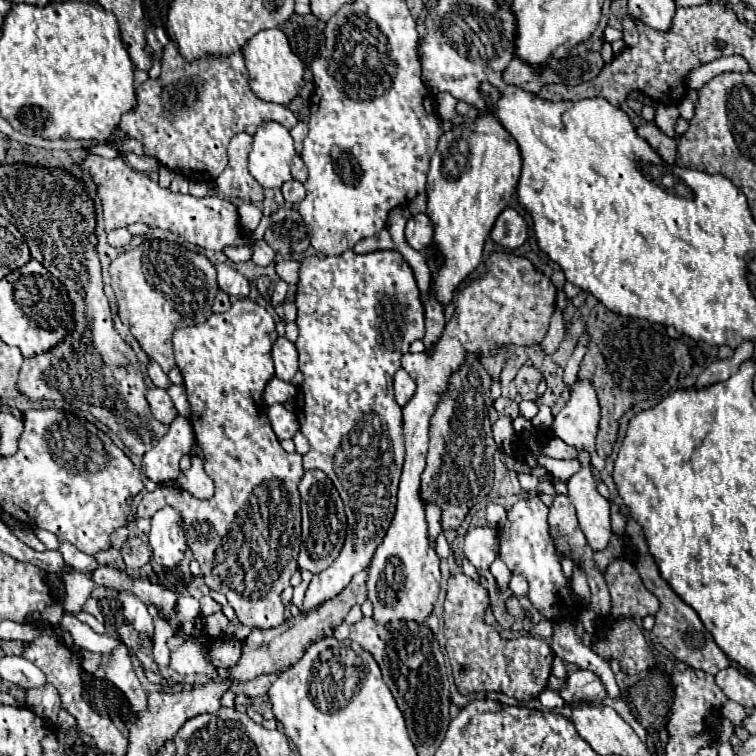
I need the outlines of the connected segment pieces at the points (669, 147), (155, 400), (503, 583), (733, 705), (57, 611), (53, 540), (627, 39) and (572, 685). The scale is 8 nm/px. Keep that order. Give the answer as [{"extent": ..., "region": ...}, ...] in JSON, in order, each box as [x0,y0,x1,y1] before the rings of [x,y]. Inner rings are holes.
[{"extent":[636,123,676,165],"region":[[[644,123],[636,129],[636,133],[648,141],[648,145],[668,163],[672,165],[676,159],[676,139],[666,137],[654,123]]]},{"extent":[146,387,178,423],"region":[[[160,387],[148,389],[146,399],[148,399],[148,403],[150,403],[152,415],[154,415],[158,421],[162,421],[162,423],[172,423],[174,417],[178,415],[176,409],[174,409],[172,399],[168,397],[168,393],[166,393],[164,389],[160,389]]]},{"extent":[490,557,510,587],"region":[[[496,557],[496,561],[490,565],[490,573],[494,575],[494,579],[498,581],[500,587],[508,587],[508,581],[510,581],[510,569],[504,565],[504,561],[500,557]]]},{"extent":[724,701,746,727],"region":[[[726,701],[724,703],[724,717],[730,717],[730,721],[734,721],[734,727],[742,727],[742,725],[738,725],[738,721],[742,721],[742,717],[746,717],[746,711],[736,701]]]},{"extent":[41,603,64,624],"region":[[[54,603],[50,606],[47,606],[41,614],[41,618],[44,622],[50,624],[59,623],[64,614],[62,606],[58,603]]]},{"extent":[35,529,60,550],"region":[[[36,529],[35,535],[38,537],[38,539],[40,539],[40,541],[42,541],[42,543],[44,543],[48,550],[59,549],[60,542],[53,533],[43,529]]]},{"extent":[622,15,638,47],"region":[[[630,15],[624,17],[622,33],[624,33],[624,43],[626,43],[628,47],[632,47],[632,45],[638,43],[638,27],[636,27],[636,21],[634,21]]]},{"extent":[558,669,606,703],"region":[[[578,669],[568,677],[566,689],[558,691],[566,703],[572,701],[604,701],[606,699],[606,687],[602,685],[600,677],[592,671]]]}]

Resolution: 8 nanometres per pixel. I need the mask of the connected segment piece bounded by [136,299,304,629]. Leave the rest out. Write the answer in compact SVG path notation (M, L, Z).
M238 299L226 313L212 315L206 323L178 329L174 333L174 357L182 371L184 387L190 403L190 425L194 439L204 455L204 469L214 479L216 491L212 499L196 499L180 487L158 485L156 491L144 493L136 513L150 519L150 513L170 505L180 511L182 527L186 533L188 549L200 563L202 577L208 587L226 595L238 619L244 625L272 629L284 623L284 605L280 595L290 577L298 571L300 553L300 493L298 481L302 479L302 455L286 453L266 417L268 405L264 403L264 387L274 377L274 363L270 349L274 343L274 319L270 313L250 299Z

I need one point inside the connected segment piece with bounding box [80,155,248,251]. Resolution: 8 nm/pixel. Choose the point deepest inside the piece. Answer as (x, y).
(127, 196)

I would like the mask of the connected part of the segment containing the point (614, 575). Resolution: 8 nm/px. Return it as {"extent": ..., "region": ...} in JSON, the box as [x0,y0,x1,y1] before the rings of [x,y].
{"extent":[604,559,660,619],"region":[[[614,559],[604,571],[604,579],[612,595],[614,619],[642,619],[646,615],[656,615],[660,601],[644,587],[632,559]]]}

